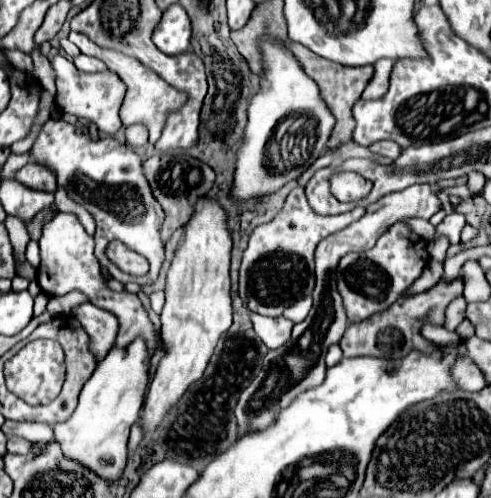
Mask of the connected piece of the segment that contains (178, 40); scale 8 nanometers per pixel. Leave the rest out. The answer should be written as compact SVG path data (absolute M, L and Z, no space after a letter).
M171 5L163 13L153 41L165 55L181 55L191 49L191 21L181 5Z

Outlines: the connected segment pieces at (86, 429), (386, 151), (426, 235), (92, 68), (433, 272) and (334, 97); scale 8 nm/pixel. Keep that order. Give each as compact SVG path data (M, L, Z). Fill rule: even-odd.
M135 337L135 341L127 347L111 347L107 357L97 363L91 379L83 385L79 405L73 415L65 423L53 427L55 441L61 443L63 453L69 459L75 459L85 467L93 469L101 477L117 481L127 463L129 429L133 423L139 421L139 411L149 381L149 347L143 337Z
M377 141L375 145L369 145L367 149L371 153L377 153L377 155L383 155L383 157L389 157L389 159L395 159L401 153L401 147L395 145L393 141Z
M403 219L403 223L405 223L413 233L417 233L417 235L423 237L423 239L431 239L433 233L435 233L435 227L433 227L429 221L421 221L421 219Z
M79 55L73 59L75 67L79 71L85 71L85 73L95 73L95 71L105 71L105 63L99 61L99 59L93 59L93 57L87 57L87 55Z
M429 261L427 269L423 269L419 281L415 281L415 285L411 285L411 289L405 291L405 295L417 295L417 293L429 291L433 285L439 283L441 273L443 273L443 263L439 263L439 261Z
M293 43L291 47L293 47L293 53L297 55L299 63L303 65L305 73L317 81L317 85L319 85L319 89L321 89L321 97L325 99L325 103L329 105L329 109L333 111L333 115L335 115L335 119L337 119L337 123L335 123L335 127L333 127L333 133L331 133L331 137L329 137L327 147L335 147L335 145L339 145L341 141L351 141L351 133L353 133L353 129L355 129L355 119L353 119L353 115L351 115L351 107L353 107L353 103L361 97L365 85L367 85L369 79L373 77L373 67L371 67L371 65L365 65L365 67L343 67L343 65L339 65L339 63L327 61L327 59L323 59L323 57L319 57L319 55L311 53L307 47L303 47L303 45L299 45L299 43Z

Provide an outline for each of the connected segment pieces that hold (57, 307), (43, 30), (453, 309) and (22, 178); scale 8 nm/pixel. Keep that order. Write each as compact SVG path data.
M72 291L63 297L51 297L47 309L53 317L55 315L68 315L73 307L82 303L87 303L87 297L79 291Z
M59 1L57 5L53 5L53 7L47 11L43 25L41 25L39 31L35 33L35 43L37 43L37 45L43 45L45 41L51 41L51 39L59 33L61 25L63 25L67 13L69 13L69 9L71 9L71 1Z
M461 297L453 299L453 301L451 301L451 305L447 307L447 321L445 321L445 329L447 329L447 331L455 331L459 323L461 323Z
M27 163L23 169L19 169L15 173L15 181L23 183L29 189L47 191L47 193L55 193L55 189L57 189L55 175L51 175L45 167L41 167L37 163Z

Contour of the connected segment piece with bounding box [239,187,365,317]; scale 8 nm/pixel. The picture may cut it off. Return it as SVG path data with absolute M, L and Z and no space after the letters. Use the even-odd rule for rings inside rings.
M295 187L275 219L259 225L247 241L239 267L239 297L243 303L255 313L279 317L289 305L311 295L315 287L315 249L319 241L339 229L345 229L353 221L359 221L363 213L365 209L357 205L349 213L319 215L311 209L305 189Z

